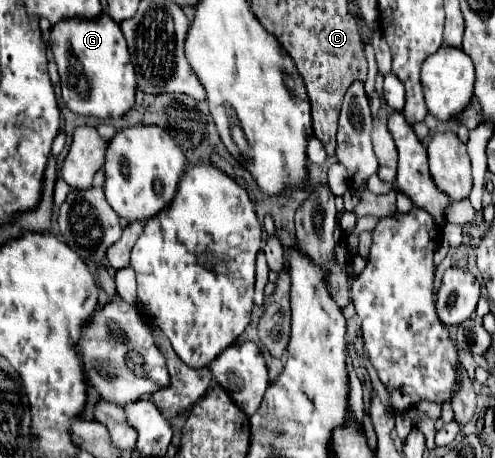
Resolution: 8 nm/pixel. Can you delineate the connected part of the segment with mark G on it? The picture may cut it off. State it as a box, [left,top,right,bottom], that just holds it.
[50,16,136,118]

